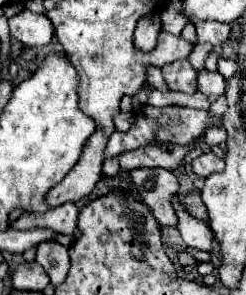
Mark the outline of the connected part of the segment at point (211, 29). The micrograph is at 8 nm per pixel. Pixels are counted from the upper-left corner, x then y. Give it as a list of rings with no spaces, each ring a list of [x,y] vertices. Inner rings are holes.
[[[201,21],[195,25],[199,43],[211,43],[213,47],[221,47],[221,43],[227,39],[229,25],[215,23],[215,21]]]

